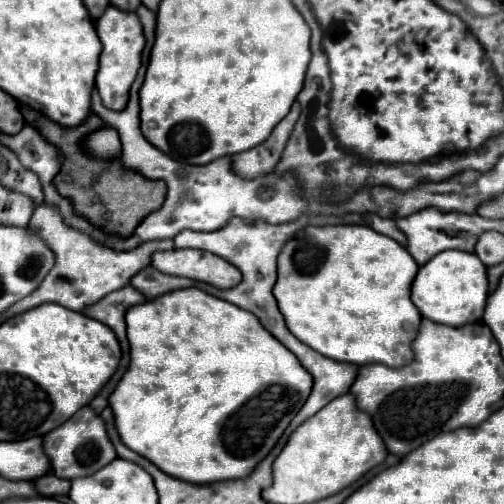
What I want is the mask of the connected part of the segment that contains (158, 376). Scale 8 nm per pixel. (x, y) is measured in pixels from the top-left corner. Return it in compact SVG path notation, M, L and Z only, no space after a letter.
M198 288L172 290L154 300L148 300L146 304L128 308L126 324L128 324L128 342L130 342L130 366L126 374L122 376L122 380L118 382L116 390L110 394L108 404L114 412L116 428L122 442L130 450L148 458L162 472L174 478L180 478L192 484L210 484L210 482L220 482L220 480L246 478L254 470L254 466L274 448L274 444L278 442L286 426L290 424L292 416L302 408L306 396L310 394L310 374L302 368L302 364L298 364L298 358L288 348L282 348L282 344L278 344L278 340L274 340L274 336L270 336L270 332L262 328L260 320L252 312L246 312L220 298L214 298Z

